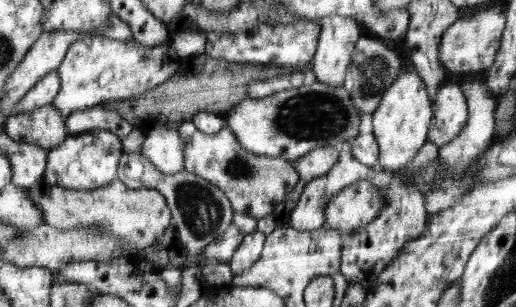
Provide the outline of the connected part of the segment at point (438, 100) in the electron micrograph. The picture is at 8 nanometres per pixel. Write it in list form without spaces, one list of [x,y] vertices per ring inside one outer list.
[[[443,84],[434,100],[434,121],[430,127],[430,141],[440,149],[454,141],[466,125],[467,99],[459,84]]]

